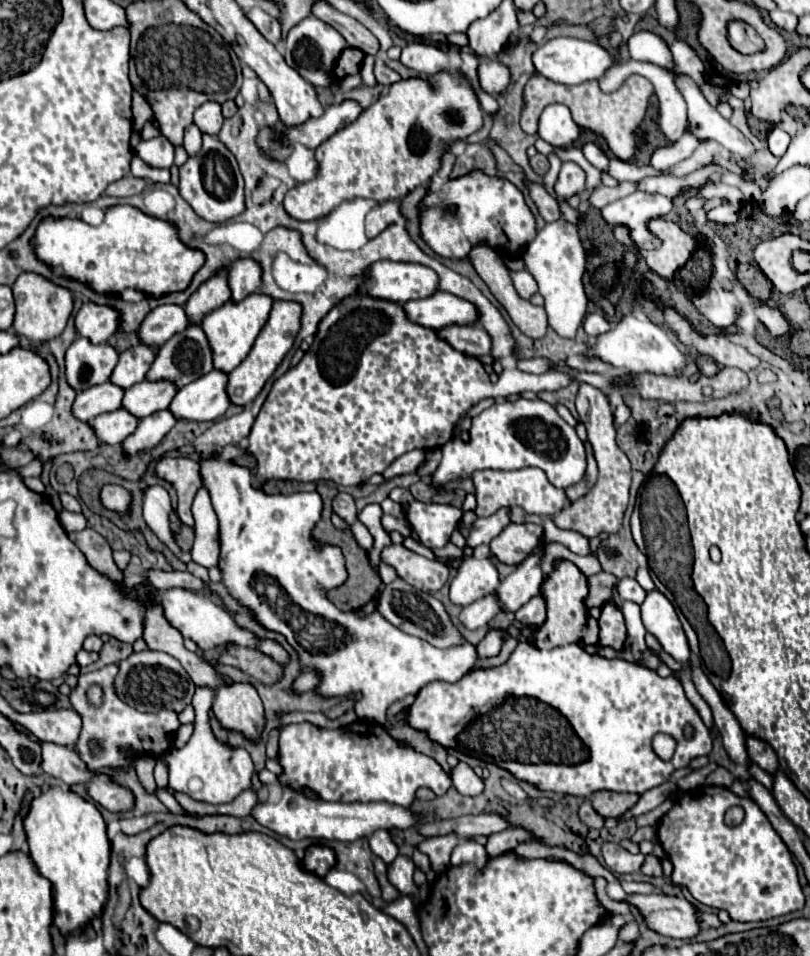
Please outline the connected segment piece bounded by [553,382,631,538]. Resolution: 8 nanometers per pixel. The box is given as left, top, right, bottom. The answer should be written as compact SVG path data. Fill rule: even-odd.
M581 382L575 406L579 421L585 425L589 442L593 446L594 457L599 464L599 478L589 494L585 494L575 504L569 504L567 508L563 508L553 518L553 522L563 530L575 530L587 538L597 536L601 532L613 534L613 532L619 532L623 524L623 514L627 508L629 486L631 486L631 464L629 464L629 458L615 444L615 422L613 422L613 410L611 410L609 397L599 388Z

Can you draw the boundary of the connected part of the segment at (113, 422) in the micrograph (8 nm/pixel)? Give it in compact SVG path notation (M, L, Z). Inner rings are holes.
M119 408L107 414L101 414L91 420L95 432L99 434L101 442L105 444L121 444L127 436L131 436L137 430L139 418L135 418L129 410Z

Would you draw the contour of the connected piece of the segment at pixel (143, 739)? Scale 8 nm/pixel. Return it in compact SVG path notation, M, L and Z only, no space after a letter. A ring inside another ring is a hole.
M109 664L101 670L89 672L89 674L79 674L77 686L73 688L69 702L73 706L73 710L83 718L83 728L79 734L79 740L75 742L75 752L81 756L81 760L87 764L87 768L91 772L97 772L101 768L111 768L111 770L121 770L127 772L129 768L135 766L139 756L153 756L153 758L163 758L169 748L173 746L173 736L177 732L177 728L181 726L177 714L173 710L163 708L157 714L149 714L149 712L139 712L131 706L127 706L115 692L115 676L119 672L117 664ZM91 684L101 684L103 692L105 692L105 700L101 708L93 708L87 704L87 688ZM89 740L97 740L103 748L103 754L99 758L93 758L91 754L87 754L87 742Z

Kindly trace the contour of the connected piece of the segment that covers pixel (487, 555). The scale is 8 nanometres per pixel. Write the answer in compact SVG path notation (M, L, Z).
M477 546L471 556L463 558L457 576L451 580L451 602L469 606L471 602L499 588L499 572L489 546Z

